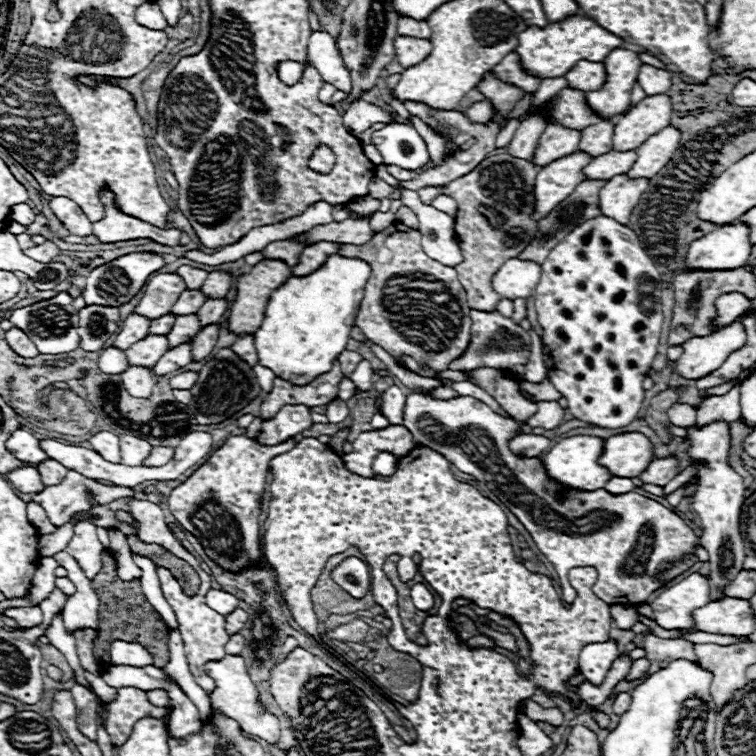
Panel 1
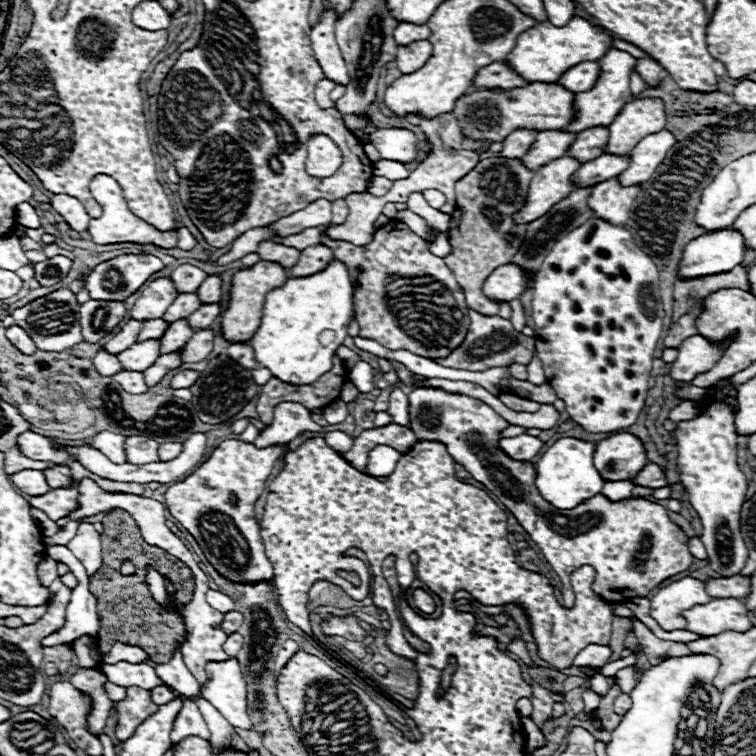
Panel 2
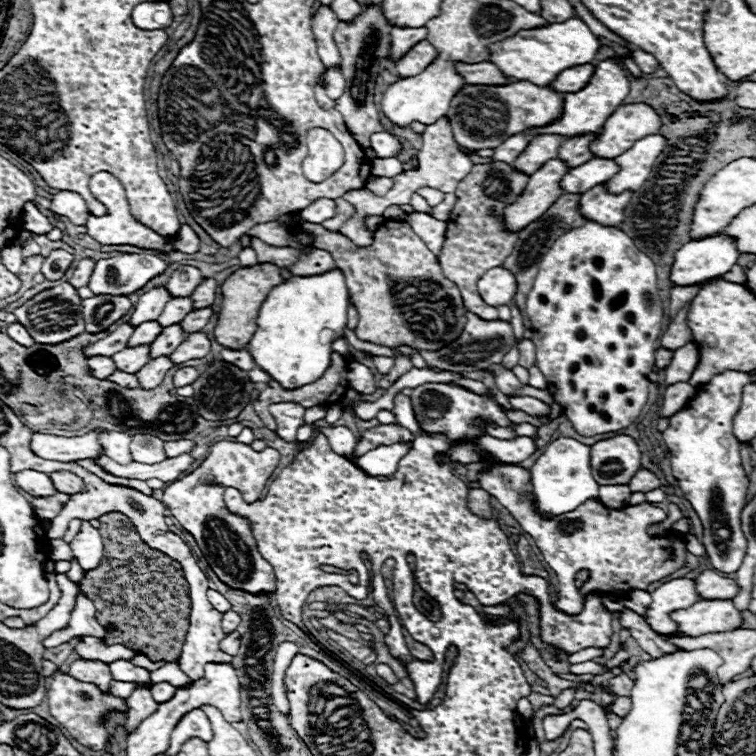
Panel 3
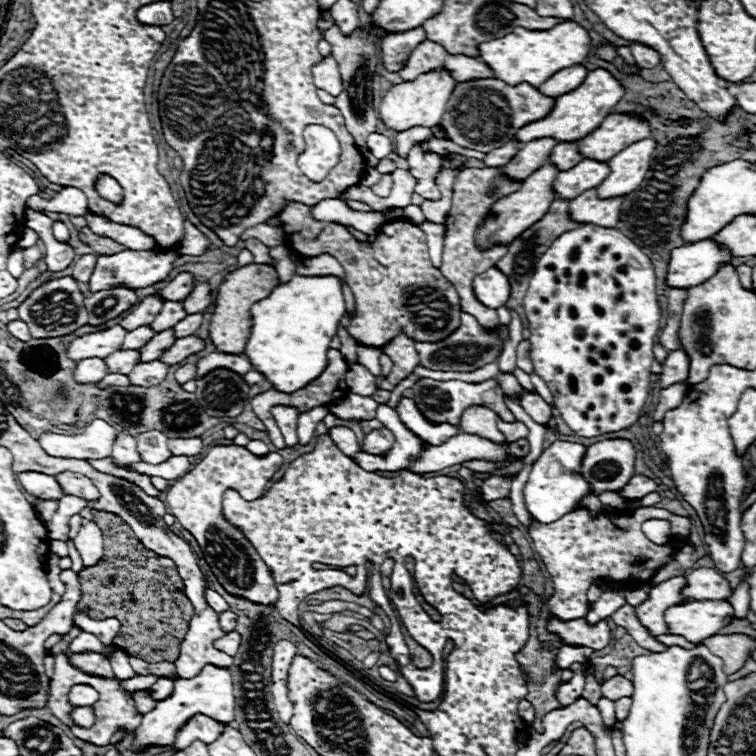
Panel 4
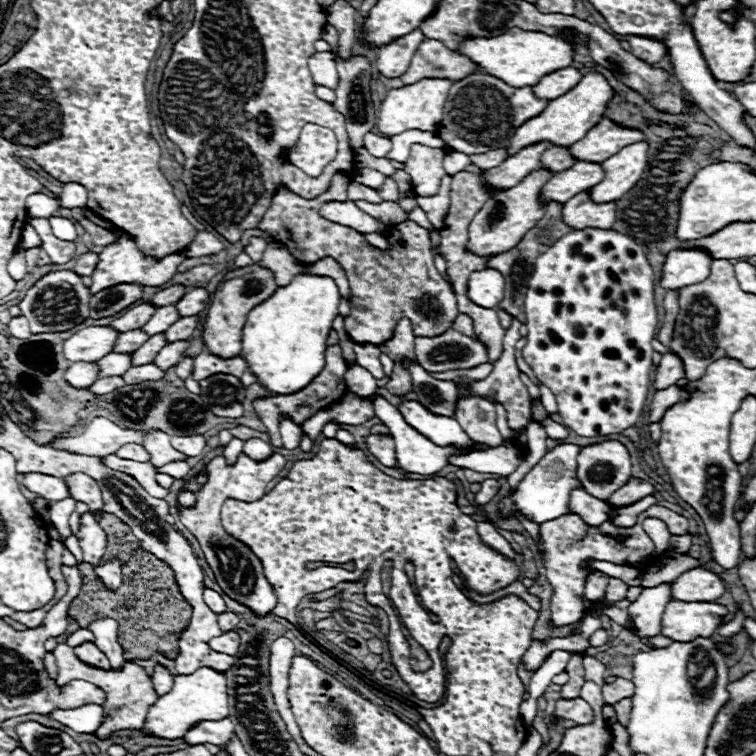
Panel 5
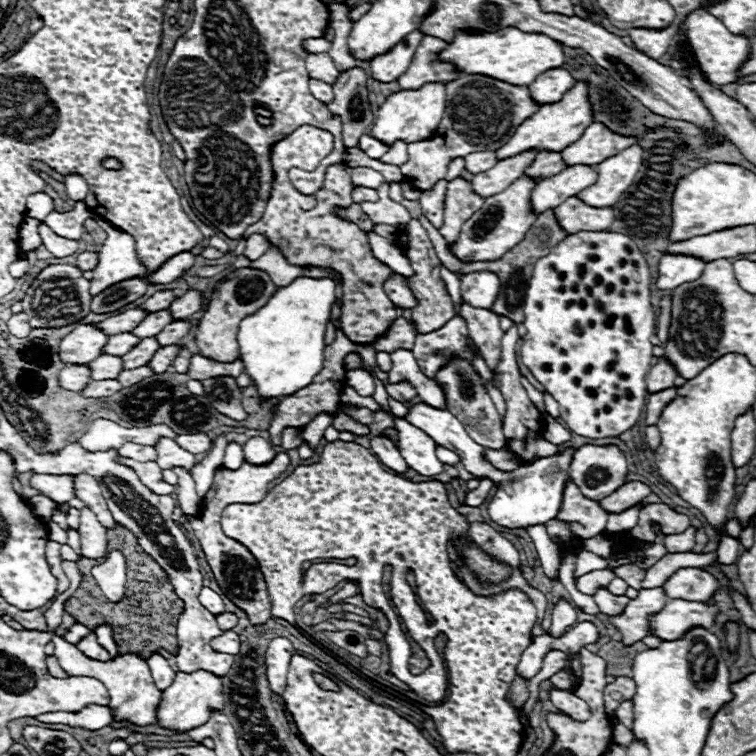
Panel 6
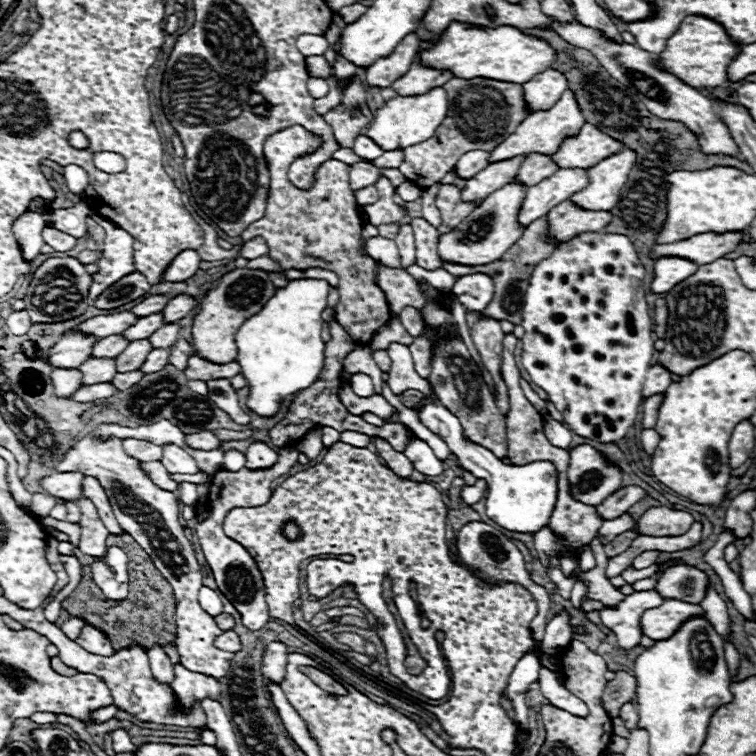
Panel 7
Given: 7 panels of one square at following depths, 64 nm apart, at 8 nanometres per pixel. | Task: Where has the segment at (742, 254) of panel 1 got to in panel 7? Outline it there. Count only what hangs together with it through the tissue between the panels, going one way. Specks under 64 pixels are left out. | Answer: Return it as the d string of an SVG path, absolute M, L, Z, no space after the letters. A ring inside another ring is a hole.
M658 258L654 264L654 280L652 280L652 292L662 294L674 288L678 282L686 280L690 274L698 270L698 264L686 258Z

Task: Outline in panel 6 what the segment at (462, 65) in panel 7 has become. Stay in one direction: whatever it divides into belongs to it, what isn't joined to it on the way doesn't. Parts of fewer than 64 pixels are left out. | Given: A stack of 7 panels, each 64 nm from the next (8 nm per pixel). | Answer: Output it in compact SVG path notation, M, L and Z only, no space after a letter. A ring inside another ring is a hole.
M504 28L498 32L456 32L452 44L440 54L442 60L452 62L464 74L482 74L514 86L530 86L538 74L560 68L564 64L564 48L558 40L538 32L522 32L518 28Z

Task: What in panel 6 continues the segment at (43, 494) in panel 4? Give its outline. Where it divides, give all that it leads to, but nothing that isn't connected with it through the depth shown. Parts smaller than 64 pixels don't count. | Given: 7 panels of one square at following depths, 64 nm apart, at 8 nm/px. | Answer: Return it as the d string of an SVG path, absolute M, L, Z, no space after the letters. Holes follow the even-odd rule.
M34 474L30 486L40 494L62 504L74 498L74 476L54 476L54 474Z

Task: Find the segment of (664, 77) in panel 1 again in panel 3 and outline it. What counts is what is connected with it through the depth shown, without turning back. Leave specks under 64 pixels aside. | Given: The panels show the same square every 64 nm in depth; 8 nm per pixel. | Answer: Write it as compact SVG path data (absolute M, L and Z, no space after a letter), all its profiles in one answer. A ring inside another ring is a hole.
M634 50L632 52L632 58L634 58L634 62L638 64L638 68L644 72L644 74L652 74L652 72L656 72L658 68L660 68L660 64L658 64L658 60L652 56L652 54L648 54L648 52L644 52L644 50Z

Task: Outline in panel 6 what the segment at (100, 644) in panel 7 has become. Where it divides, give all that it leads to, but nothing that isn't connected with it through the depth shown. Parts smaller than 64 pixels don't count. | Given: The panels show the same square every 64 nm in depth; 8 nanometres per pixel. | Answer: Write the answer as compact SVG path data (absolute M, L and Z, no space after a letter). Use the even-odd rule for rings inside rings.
M90 634L86 636L82 642L76 644L78 650L82 650L82 654L86 654L88 658L94 658L94 660L100 660L100 662L108 662L110 660L110 654L96 642L96 636Z

